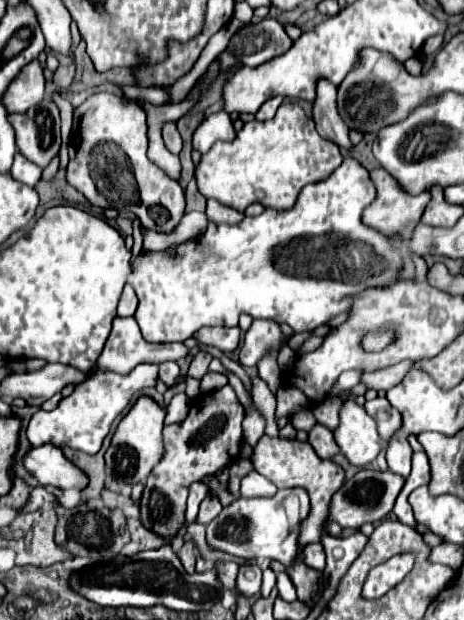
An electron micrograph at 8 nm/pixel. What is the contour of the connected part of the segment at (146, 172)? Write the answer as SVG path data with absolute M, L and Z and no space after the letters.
M112 93L90 95L74 109L70 161L66 181L96 207L116 207L138 217L148 229L172 233L184 215L184 191L146 157L146 113L132 101Z

